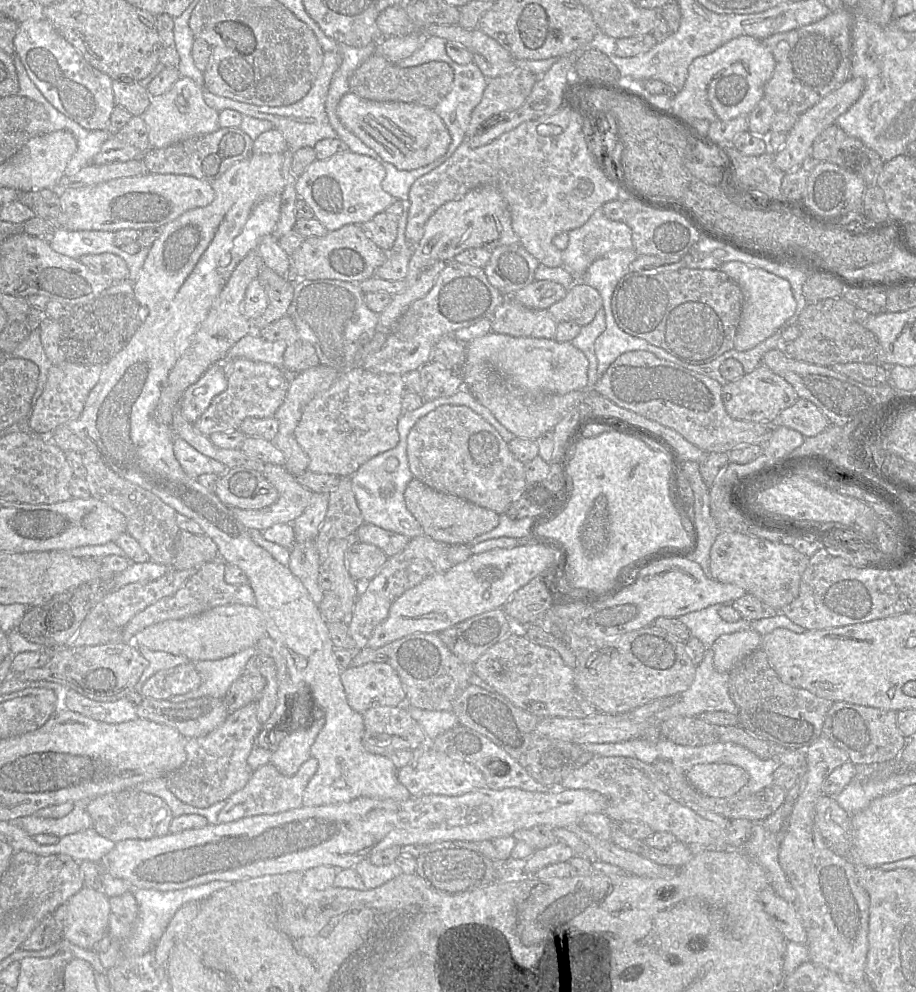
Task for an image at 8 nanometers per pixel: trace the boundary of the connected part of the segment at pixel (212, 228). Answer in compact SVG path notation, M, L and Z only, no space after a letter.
M282 153L251 154L247 159L235 163L219 179L211 182L215 192L215 199L211 204L186 211L177 219L162 226L163 232L150 247L134 286L134 297L141 307L142 324L127 346L103 366L99 381L89 393L80 417L67 425L106 466L120 477L152 492L177 513L197 522L204 534L216 543L218 558L226 564L240 568L247 575L248 583L255 594L255 606L265 617L267 635L273 639L286 660L290 680L300 687L304 686L298 692L300 699L303 699L303 717L300 720L308 718L315 722L318 718L324 719L324 725L311 746L311 757L317 760L318 768L303 793L303 806L346 803L359 797L403 801L409 799L411 794L399 782L398 769L387 756L372 754L362 744L363 716L354 711L347 701L341 681L342 668L336 661L328 623L319 605L314 603L306 588L288 566L279 563L253 541L249 530L235 517L232 507L222 503L215 492L209 491L197 479L189 477L184 472L174 455L175 433L170 425L158 422L154 417L162 388L170 371L193 342L196 332L207 318L227 282L218 272L218 267L229 265L233 240L242 232L255 205L269 196L281 195L284 191L283 162Z

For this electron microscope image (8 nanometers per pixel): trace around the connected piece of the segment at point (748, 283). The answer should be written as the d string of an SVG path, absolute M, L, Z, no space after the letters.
M739 261L724 263L719 270L731 278L740 287L743 294L743 307L734 340L735 350L745 352L753 349L776 333L794 314L796 301L787 280Z

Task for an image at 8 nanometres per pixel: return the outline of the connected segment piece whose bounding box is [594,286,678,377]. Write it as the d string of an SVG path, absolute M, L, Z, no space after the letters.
M610 286L607 300L603 300L602 306L605 311L606 327L594 343L594 351L598 361L598 376L603 375L621 354L629 351L648 351L660 359L678 363L678 359L663 348L654 346L644 339L631 336L618 326L611 309L613 292L614 290Z

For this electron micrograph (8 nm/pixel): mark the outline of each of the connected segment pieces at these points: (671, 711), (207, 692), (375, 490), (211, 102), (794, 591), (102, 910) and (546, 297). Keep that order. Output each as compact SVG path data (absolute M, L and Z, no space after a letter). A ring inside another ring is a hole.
M711 648L705 650L690 687L678 696L674 705L657 712L653 716L655 721L661 722L676 716L695 717L704 712L717 711L738 715L737 707L728 692L729 672L717 672L713 657ZM711 694L717 696L715 705L706 703Z
M249 647L219 660L195 662L195 668L202 679L200 686L188 693L173 696L169 700L179 703L205 696L222 699L232 683L246 673L246 665L256 652L255 647Z
M461 388L452 396L440 397L435 400L425 401L421 407L413 411L402 413L397 424L399 442L396 447L374 456L362 464L359 469L349 477L364 522L376 525L385 530L405 535L410 538L410 540L424 534L421 524L407 509L404 499L405 489L408 483L414 478L414 475L409 468L407 456L407 437L411 428L422 417L441 405L467 406L490 423L507 443L516 437L494 417L488 408L479 403L465 388ZM391 457L396 458L399 463L395 471L388 472L386 470L386 462Z
M338 51L324 52L324 59L317 77L309 92L298 102L286 106L257 106L222 97L204 89L203 97L208 106L218 112L225 109L235 110L242 115L270 121L274 128L281 132L288 144L288 148L294 153L302 147L314 147L322 139L337 138L336 131L330 124L325 110L326 98L334 73L339 68L342 58Z
M720 532L711 546L710 572L714 580L741 587L779 613L798 596L809 558L792 545L774 543L741 532Z
M83 887L67 901L63 939L92 949L108 933L109 897L97 887Z
M534 280L526 287L514 292L510 297L530 309L548 309L563 299L567 290L550 280Z

